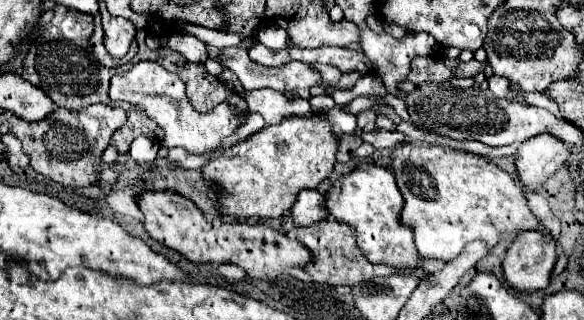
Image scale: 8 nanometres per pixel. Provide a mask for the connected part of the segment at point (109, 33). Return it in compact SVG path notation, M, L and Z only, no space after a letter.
M113 20L103 22L103 30L105 30L105 46L111 52L111 56L115 58L125 56L135 36L135 26L129 20Z

